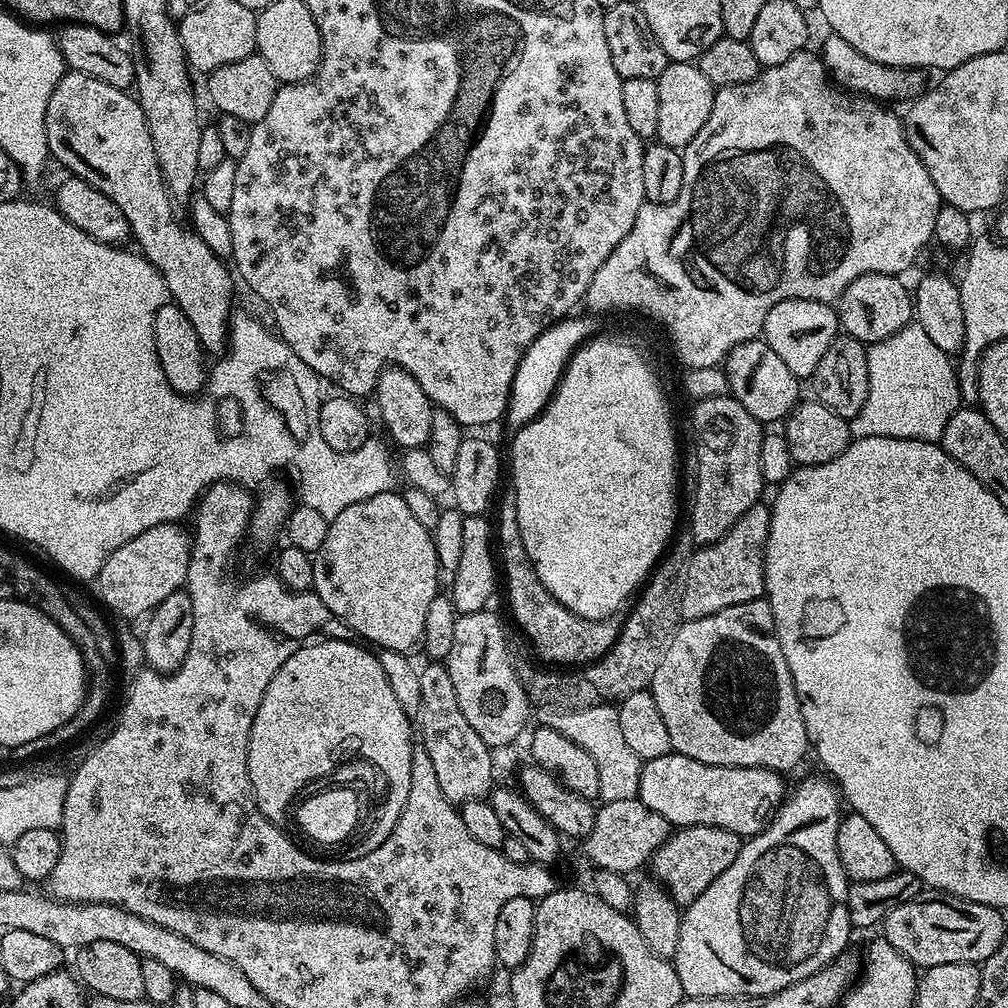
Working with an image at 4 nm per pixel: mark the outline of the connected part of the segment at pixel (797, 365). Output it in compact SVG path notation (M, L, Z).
M783 300L774 306L774 310L770 310L770 314L766 314L762 339L775 354L778 354L778 357L782 358L782 361L786 362L787 369L796 377L810 378L818 362L822 362L822 354L830 350L830 342L834 342L834 338L840 331L840 317L831 303L823 300Z

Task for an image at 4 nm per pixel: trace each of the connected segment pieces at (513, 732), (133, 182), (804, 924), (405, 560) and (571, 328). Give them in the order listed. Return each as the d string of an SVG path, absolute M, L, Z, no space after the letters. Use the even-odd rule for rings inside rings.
M492 610L482 612L466 612L457 615L454 622L454 643L450 646L450 654L446 661L450 679L454 682L454 691L458 694L458 706L470 727L478 733L478 738L486 742L493 750L512 744L524 732L528 724L528 708L530 701L520 681L517 665L512 664L512 656L508 653L508 640L504 637L504 628Z
M68 70L50 94L49 106L46 108L45 134L53 161L56 159L62 167L69 168L68 172L73 177L85 180L122 210L129 223L131 239L140 243L139 251L162 274L169 297L179 306L182 314L190 318L190 326L194 326L194 334L198 334L198 342L204 347L205 353L223 353L229 339L229 321L234 313L233 273L229 265L218 259L214 251L206 246L196 231L180 225L180 220L176 217L177 205L164 185L158 158L154 156L154 142L140 109L140 101L125 89L110 86L98 78L90 78L90 74Z
M823 775L812 776L804 780L796 789L787 793L786 799L774 815L764 825L763 830L756 836L745 839L740 845L738 858L694 898L683 909L680 918L680 933L678 934L678 950L674 957L674 967L678 974L678 982L682 982L682 990L685 997L695 998L698 996L769 996L786 986L790 986L799 980L810 978L818 970L822 970L831 960L842 955L849 947L848 935L854 932L850 922L850 910L848 909L848 886L849 879L842 870L842 862L838 858L838 826L842 819L842 797L837 785L831 779Z
M399 491L379 492L374 494L374 498L346 506L338 518L330 521L326 542L322 542L320 549L312 556L312 565L312 587L316 596L338 619L349 624L357 637L365 636L360 638L369 645L376 644L372 646L377 649L405 654L411 653L411 648L423 641L426 610L438 594L436 579L442 576L442 571L435 554L433 533L414 518Z
M587 314L580 318L575 316L567 316L563 320L559 320L547 328L538 336L527 348L526 354L523 356L522 362L519 364L518 370L515 372L514 382L511 388L511 398L508 408L505 412L505 423L510 424L511 429L524 428L530 421L535 420L547 407L548 402L555 395L556 389L559 387L560 381L563 379L564 369L567 368L573 353L581 344L592 337L595 337L599 332L601 320L597 315Z

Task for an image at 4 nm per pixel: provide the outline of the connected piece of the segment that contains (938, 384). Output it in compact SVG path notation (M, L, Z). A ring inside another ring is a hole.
M916 323L907 324L898 334L890 334L877 344L867 345L868 349L868 393L862 410L850 422L850 432L857 440L867 436L898 438L899 440L921 440L935 444L946 430L946 422L962 406L960 382L957 369L950 361L949 353L938 350L926 335L926 330Z

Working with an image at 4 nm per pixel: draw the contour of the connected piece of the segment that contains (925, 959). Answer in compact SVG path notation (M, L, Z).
M929 891L910 902L902 902L882 922L883 939L901 952L917 969L946 966L946 962L983 965L1006 938L1005 913L978 902L951 896L949 892Z

